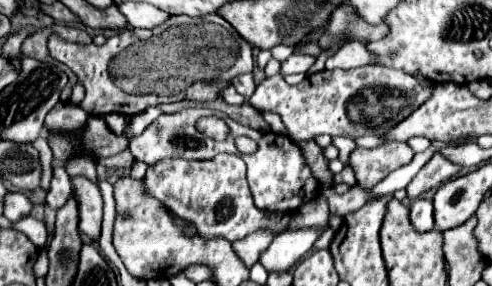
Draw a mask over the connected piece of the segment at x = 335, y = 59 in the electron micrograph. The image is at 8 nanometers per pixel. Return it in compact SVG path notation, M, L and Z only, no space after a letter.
M349 42L339 52L327 58L325 68L335 70L335 68L357 68L357 66L369 66L369 64L371 66L379 64L377 54L369 52L367 46L361 42Z

